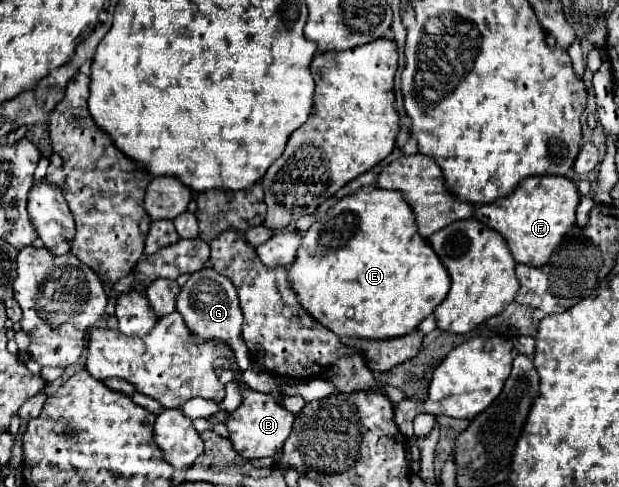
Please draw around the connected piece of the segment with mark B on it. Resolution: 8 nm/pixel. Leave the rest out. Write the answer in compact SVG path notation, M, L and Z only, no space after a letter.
M247 391L241 407L231 413L231 417L227 419L225 425L229 429L229 439L233 441L235 451L247 459L253 459L253 457L277 455L283 449L283 443L291 433L293 419L295 419L295 415L291 411L287 411L279 401L275 401L275 397L271 397L267 393Z

